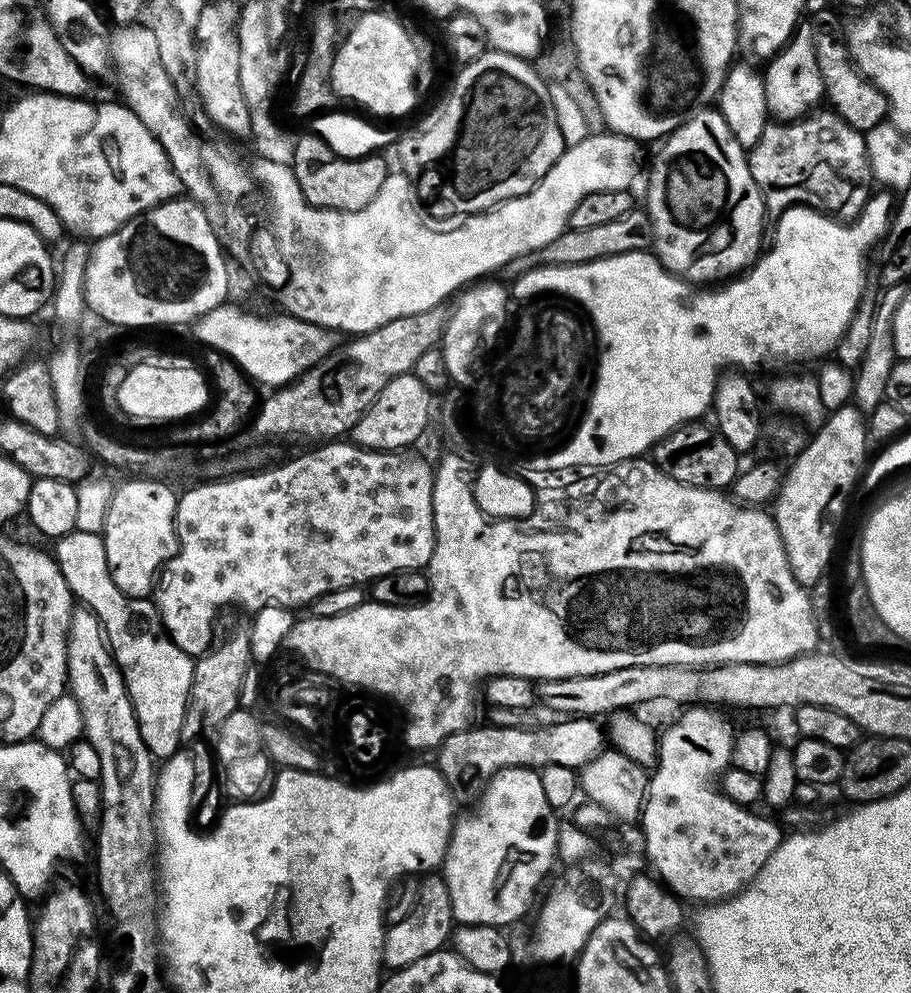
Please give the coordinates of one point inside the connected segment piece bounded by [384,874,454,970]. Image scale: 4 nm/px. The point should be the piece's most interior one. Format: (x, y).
(431, 928)

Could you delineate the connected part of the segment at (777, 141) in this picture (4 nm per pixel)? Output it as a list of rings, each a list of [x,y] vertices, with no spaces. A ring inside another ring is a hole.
[[[813,110],[791,122],[769,123],[760,141],[747,153],[748,169],[761,190],[776,188],[772,192],[772,200],[779,206],[792,206],[799,201],[801,205],[824,210],[827,204],[836,203],[840,204],[841,217],[852,218],[864,207],[870,195],[869,189],[864,189],[864,183],[870,180],[865,133],[844,121],[837,112],[820,111]]]

